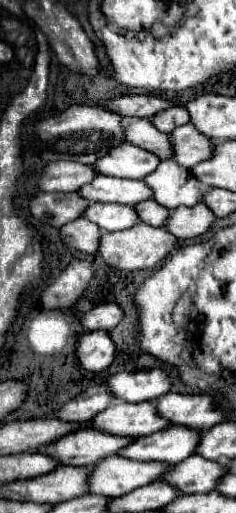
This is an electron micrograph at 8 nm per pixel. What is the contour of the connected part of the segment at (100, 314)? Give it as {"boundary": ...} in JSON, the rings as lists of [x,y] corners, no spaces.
{"boundary":[[[104,303],[104,305],[98,305],[94,307],[90,313],[86,313],[82,325],[90,331],[110,331],[114,329],[120,321],[124,319],[124,309],[116,303]]]}

